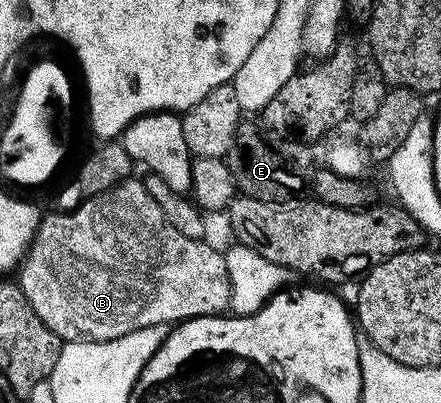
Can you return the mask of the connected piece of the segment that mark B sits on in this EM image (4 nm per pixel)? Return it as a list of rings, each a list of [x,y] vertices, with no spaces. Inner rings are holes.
[[[130,177],[124,183],[117,184],[116,187],[107,189],[103,193],[93,195],[89,199],[84,199],[74,211],[62,211],[60,213],[46,214],[37,226],[37,231],[33,234],[33,240],[29,243],[29,250],[26,251],[24,259],[19,264],[21,279],[19,286],[25,295],[25,300],[39,313],[39,321],[47,325],[63,341],[85,340],[94,343],[106,343],[112,339],[123,337],[127,333],[135,333],[135,329],[147,329],[151,325],[176,325],[184,323],[187,319],[197,319],[200,315],[215,315],[224,312],[231,303],[231,288],[229,285],[229,275],[225,272],[225,260],[220,250],[208,247],[205,241],[183,237],[174,227],[163,217],[163,209],[155,205],[155,197],[147,193],[144,182]]]

